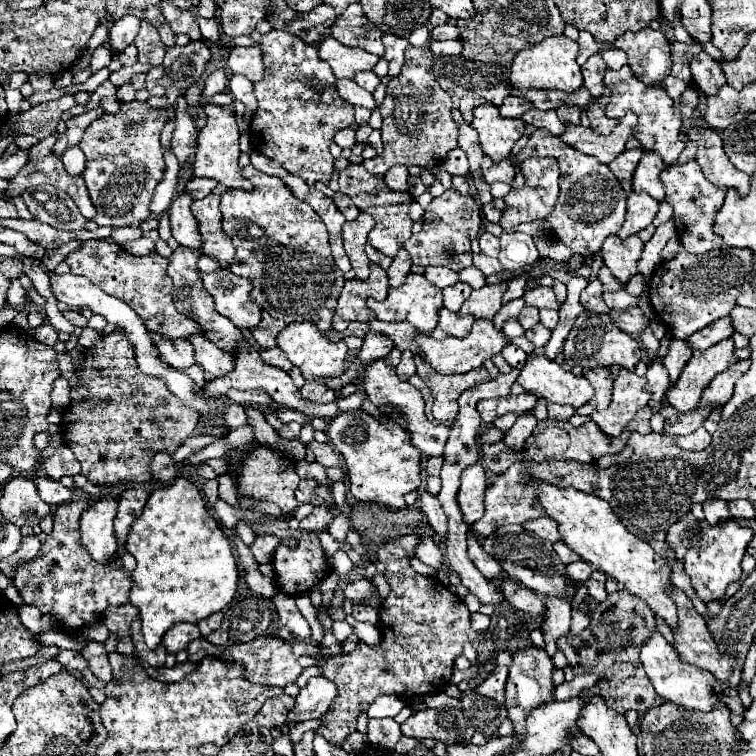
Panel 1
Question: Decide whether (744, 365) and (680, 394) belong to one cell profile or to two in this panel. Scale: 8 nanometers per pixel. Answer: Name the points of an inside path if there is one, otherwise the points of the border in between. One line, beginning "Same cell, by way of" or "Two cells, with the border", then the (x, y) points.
Two cells, with the border (699, 407), (703, 399), (704, 390), (708, 389), (708, 386), (711, 385), (712, 380), (716, 376), (719, 376), (734, 362), (737, 362), (737, 359)

